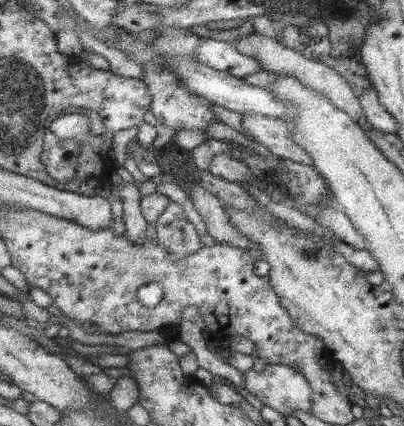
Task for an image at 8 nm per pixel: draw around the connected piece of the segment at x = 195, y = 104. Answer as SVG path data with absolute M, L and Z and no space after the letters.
M141 62L139 63L141 70L143 71L143 76L141 81L147 85L147 91L151 95L151 102L149 102L149 113L153 113L153 117L155 117L155 122L164 124L169 128L174 130L179 129L201 129L201 131L205 131L208 124L214 121L218 121L210 112L209 105L211 104L209 100L205 100L205 98L201 98L201 96L195 96L195 94L191 94L187 88L181 88L179 86L179 82L177 82L177 78L175 78L175 74L173 72L169 72L165 66L159 66L159 64L155 65L153 62Z

